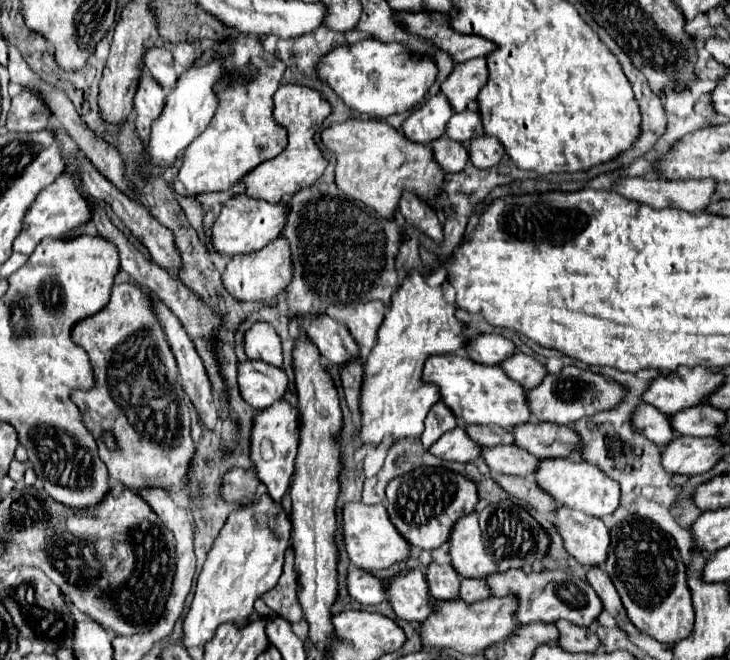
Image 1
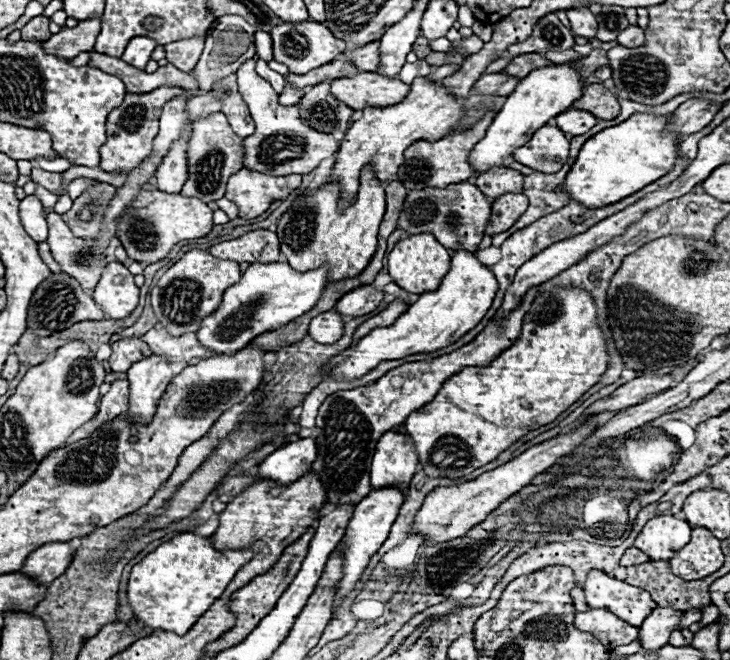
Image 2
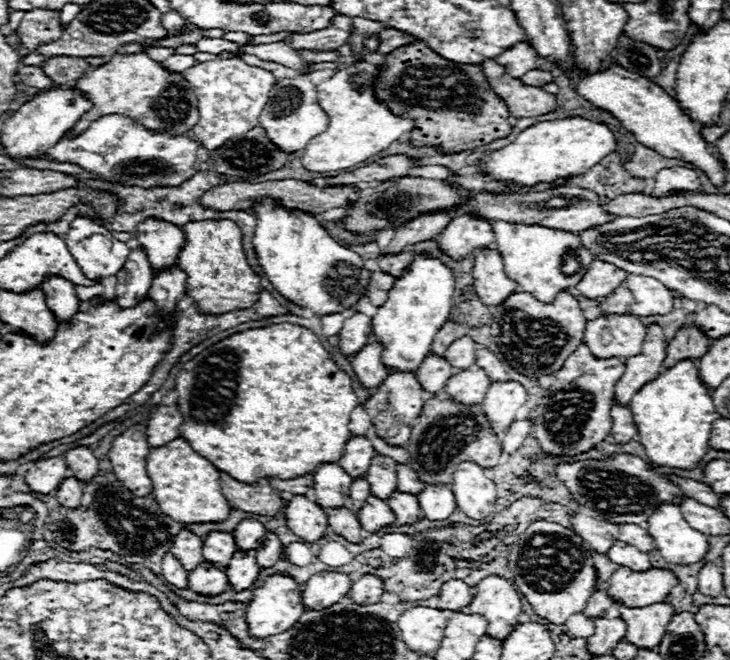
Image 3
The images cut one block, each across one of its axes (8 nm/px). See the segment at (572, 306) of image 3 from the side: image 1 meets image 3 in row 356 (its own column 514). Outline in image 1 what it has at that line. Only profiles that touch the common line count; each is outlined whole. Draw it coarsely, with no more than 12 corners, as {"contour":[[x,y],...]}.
{"contour":[[512,500],[452,526],[462,578],[530,568],[548,534]]}

